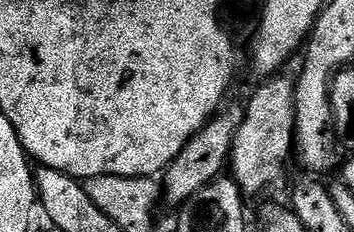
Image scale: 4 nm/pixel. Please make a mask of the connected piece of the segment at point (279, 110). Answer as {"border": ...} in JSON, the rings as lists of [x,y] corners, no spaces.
{"border":[[[269,77],[250,97],[245,120],[237,127],[231,156],[231,178],[245,197],[261,195],[285,175],[285,162],[295,151],[297,134],[297,88],[294,80]]]}

